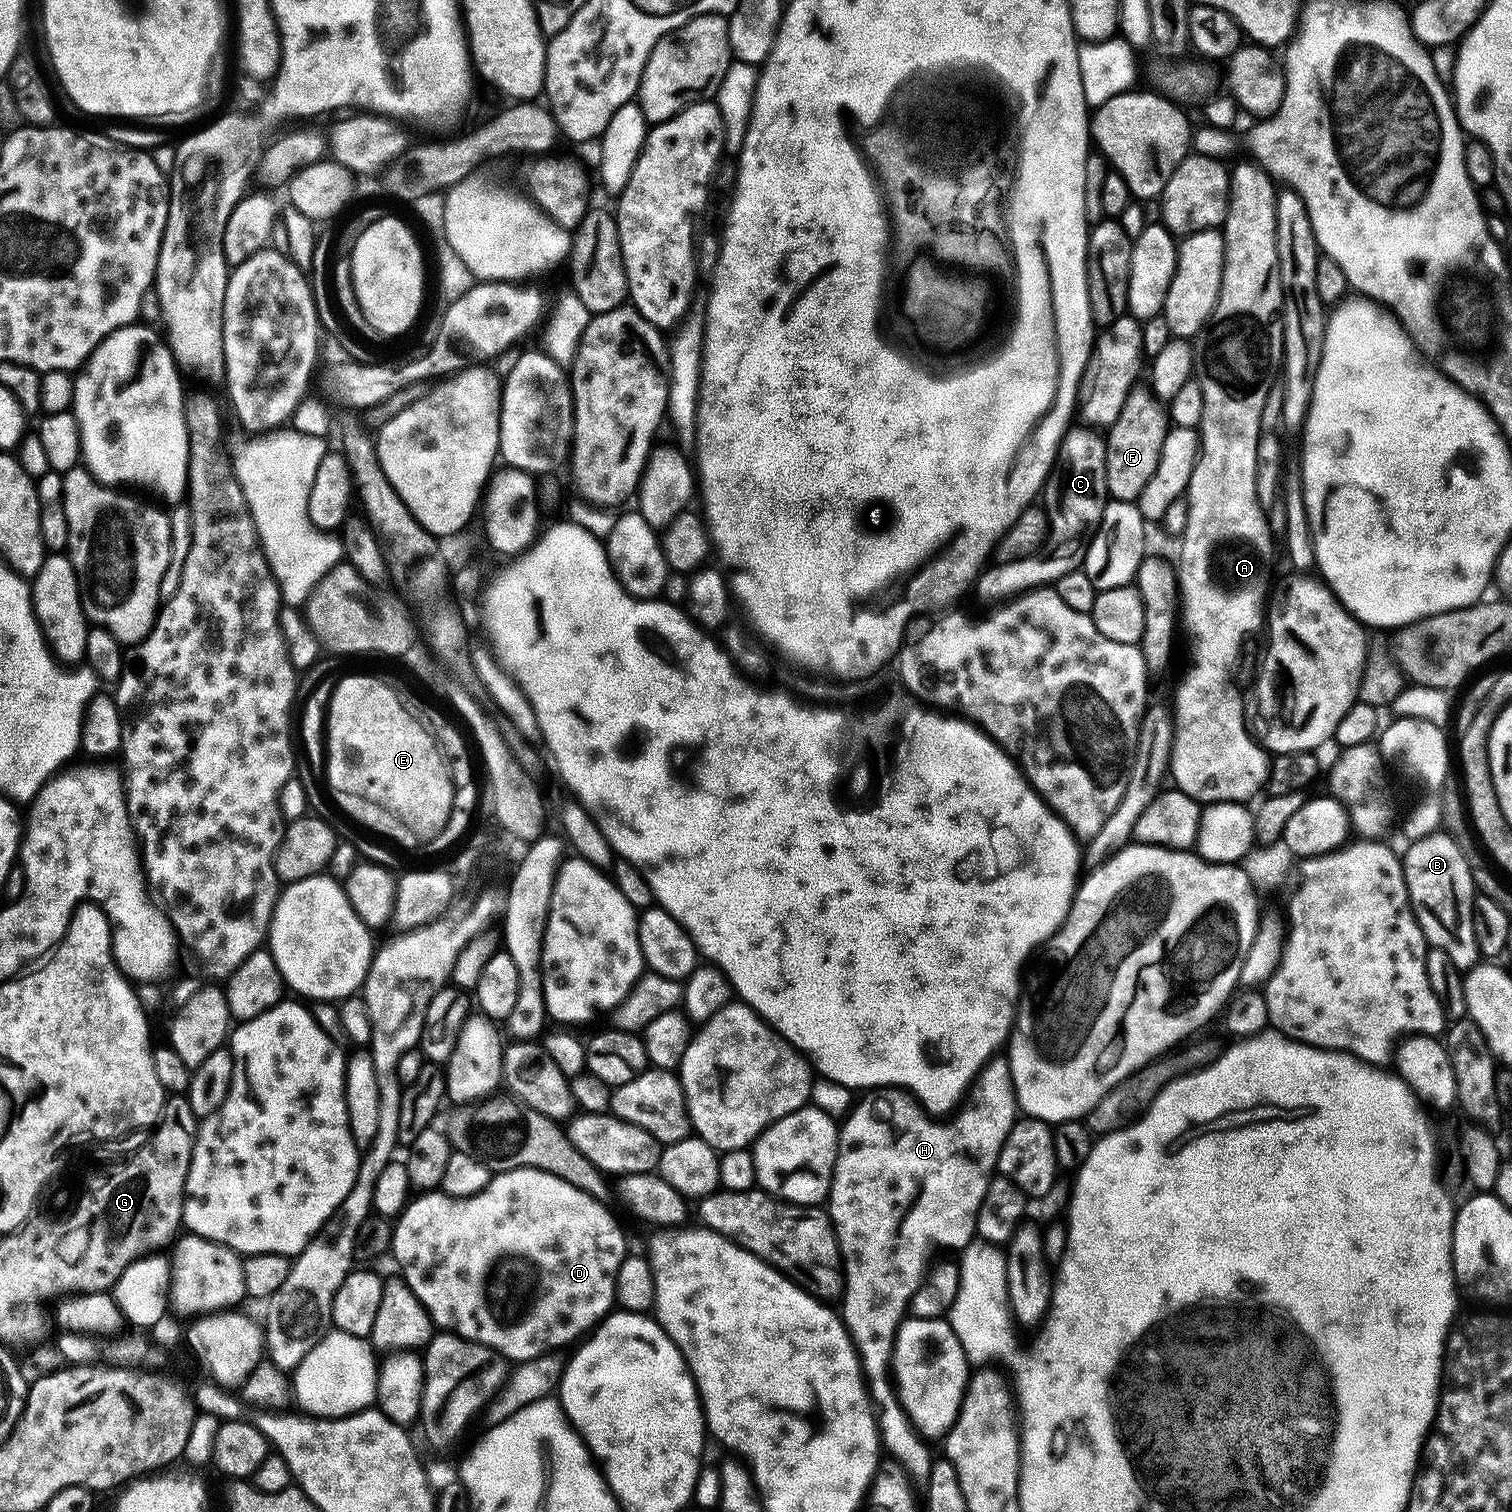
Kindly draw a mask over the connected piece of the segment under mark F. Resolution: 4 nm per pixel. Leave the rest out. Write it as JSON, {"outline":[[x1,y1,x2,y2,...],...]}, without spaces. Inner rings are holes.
{"outline":[[1133,387,1128,397,1122,402,1122,408,1116,421,1110,425,1106,432,1106,486,1109,497,1113,500,1139,501,1142,494,1142,486,1150,480,1150,474,1158,468,1158,458,1162,454,1162,442,1166,438,1170,427,1170,417,1165,405,1161,403,1151,387]]}

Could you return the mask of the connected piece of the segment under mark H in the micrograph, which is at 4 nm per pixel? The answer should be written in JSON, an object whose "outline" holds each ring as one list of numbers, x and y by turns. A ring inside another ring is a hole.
{"outline":[[1004,1054,993,1056,981,1068,966,1093,962,1107,951,1118,933,1118,924,1104,903,1088,889,1086,879,1094,869,1096,872,1096,869,1100,861,1104,859,1101,839,1125,840,1141,836,1147,836,1165,826,1211,832,1218,832,1229,836,1231,840,1263,844,1270,842,1319,856,1348,856,1357,860,1359,860,1370,876,1414,883,1451,902,1465,913,1485,924,1486,930,1478,934,1456,928,1453,925,1437,912,1427,912,1421,904,1413,899,1395,894,1391,893,1381,889,1379,892,1347,900,1321,909,1311,911,1298,926,1279,926,1269,930,1264,928,1250,932,1244,962,1250,976,1236,978,1210,982,1206,986,1186,997,1171,1002,1146,1018,1119,1018,1105,1008,1057]]}

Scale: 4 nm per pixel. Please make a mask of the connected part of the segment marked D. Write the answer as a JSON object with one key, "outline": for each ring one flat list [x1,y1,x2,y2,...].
{"outline":[[515,1168,509,1172,497,1172,489,1179,487,1186,473,1196,447,1196,443,1190,433,1190,416,1197,409,1199,404,1205,404,1211,395,1221,390,1252,391,1255,396,1255,402,1278,408,1283,410,1290,414,1290,437,1329,454,1331,462,1338,486,1345,509,1362,519,1362,555,1353,571,1340,579,1341,613,1311,616,1304,616,1275,618,1266,622,1266,624,1261,626,1249,624,1232,620,1229,619,1222,612,1217,611,1210,604,1205,603,1199,591,1196,578,1186,570,1186,570,1182,537,1168]]}

